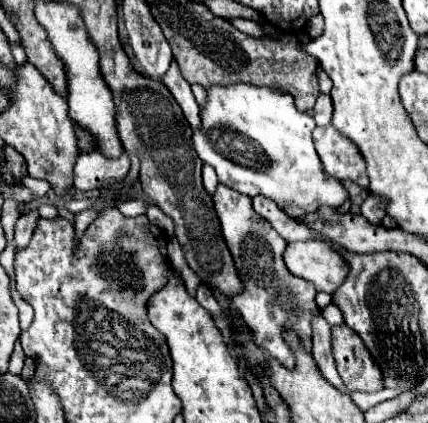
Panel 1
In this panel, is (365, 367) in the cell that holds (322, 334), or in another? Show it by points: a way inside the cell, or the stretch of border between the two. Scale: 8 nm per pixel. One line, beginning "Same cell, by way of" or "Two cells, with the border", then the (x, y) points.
Two cells, with the border (332, 327), (332, 353), (335, 359), (335, 364), (339, 376), (343, 379), (346, 391)

